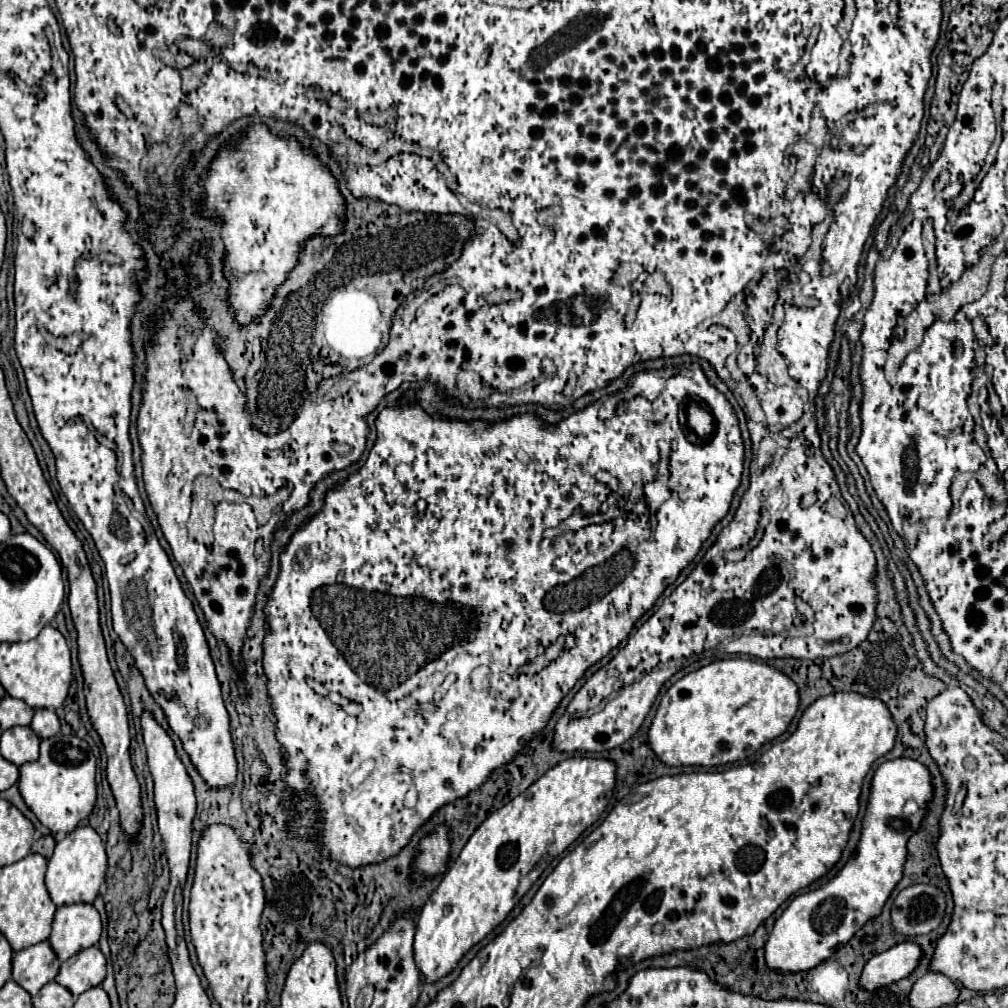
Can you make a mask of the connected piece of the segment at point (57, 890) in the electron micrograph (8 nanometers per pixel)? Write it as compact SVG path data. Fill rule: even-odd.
M76 827L60 843L56 843L54 855L48 861L46 887L52 901L60 905L70 903L94 903L100 885L106 875L106 851L100 835L92 827Z

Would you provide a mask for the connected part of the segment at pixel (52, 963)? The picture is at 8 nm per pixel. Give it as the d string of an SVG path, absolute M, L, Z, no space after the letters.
M48 941L22 949L12 961L12 979L20 983L32 997L60 971L60 959L52 951Z

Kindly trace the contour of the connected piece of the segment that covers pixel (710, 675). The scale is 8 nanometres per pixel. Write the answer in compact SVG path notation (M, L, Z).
M722 659L678 679L662 697L652 721L648 743L666 765L714 767L754 755L764 743L782 735L800 705L798 685L780 669L752 659Z

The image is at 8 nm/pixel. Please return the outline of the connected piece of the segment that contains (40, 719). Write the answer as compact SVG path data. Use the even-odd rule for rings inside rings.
M36 709L32 725L30 725L42 739L52 737L60 731L60 721L54 709Z

